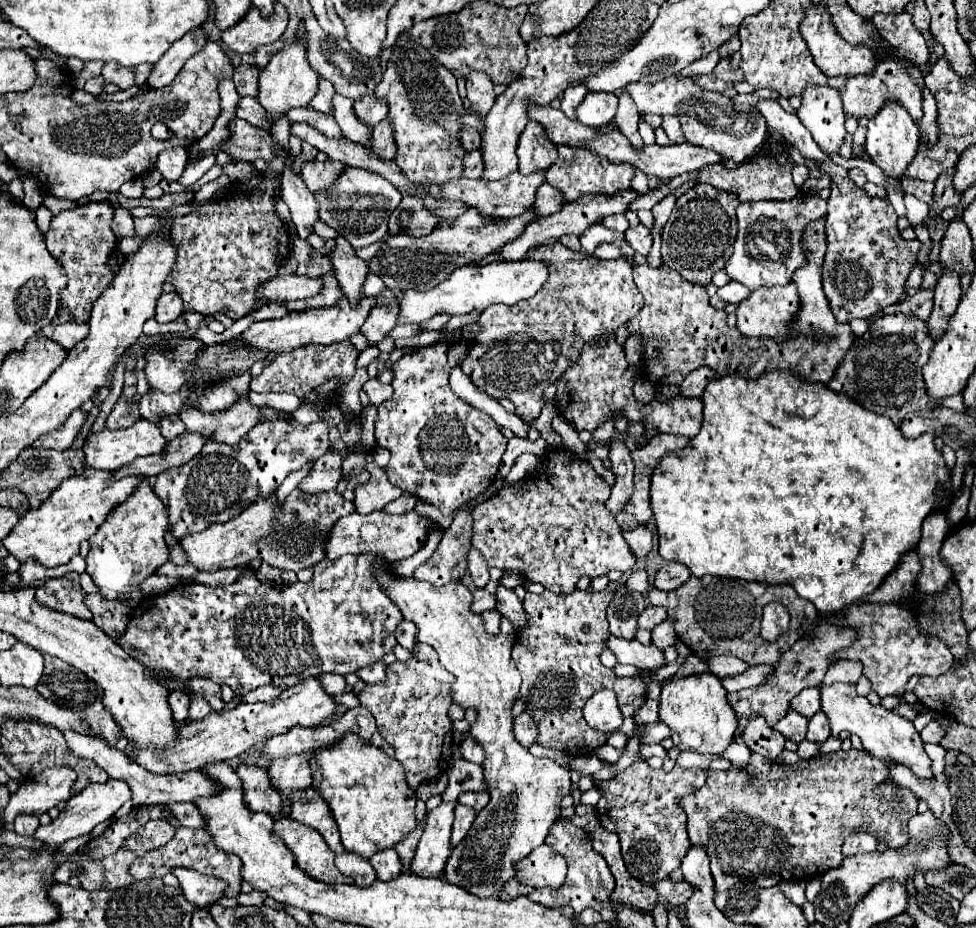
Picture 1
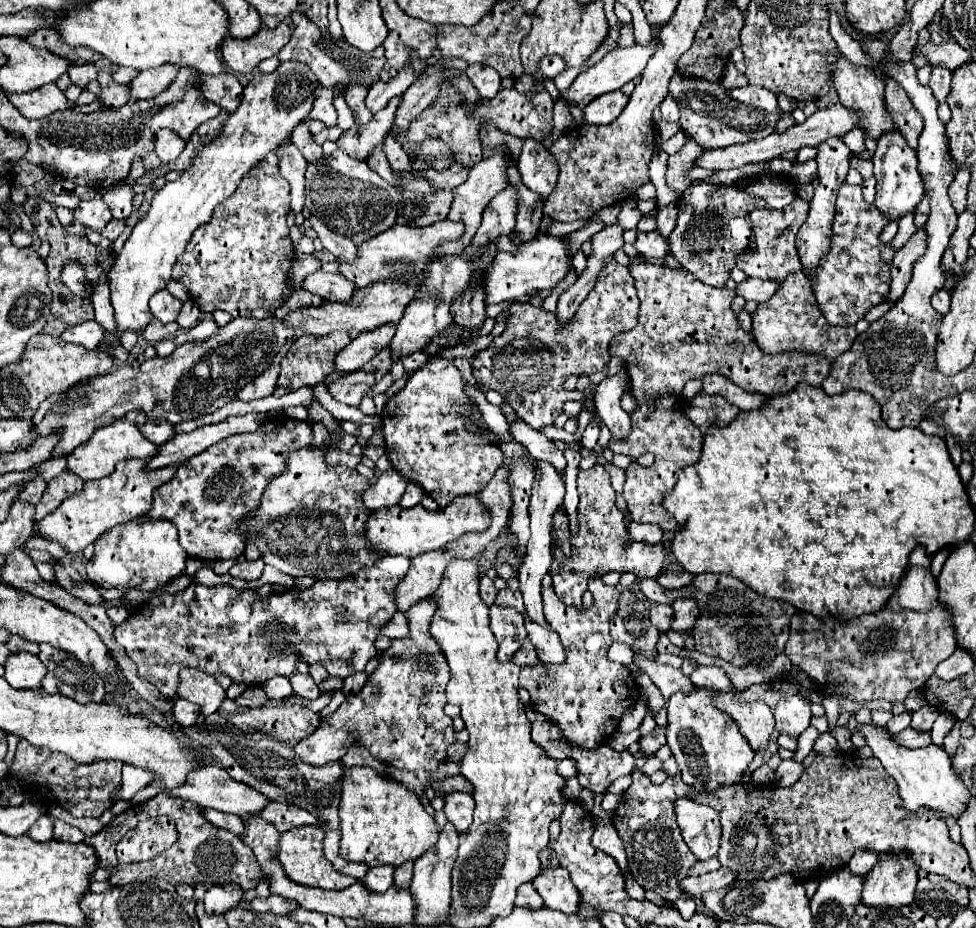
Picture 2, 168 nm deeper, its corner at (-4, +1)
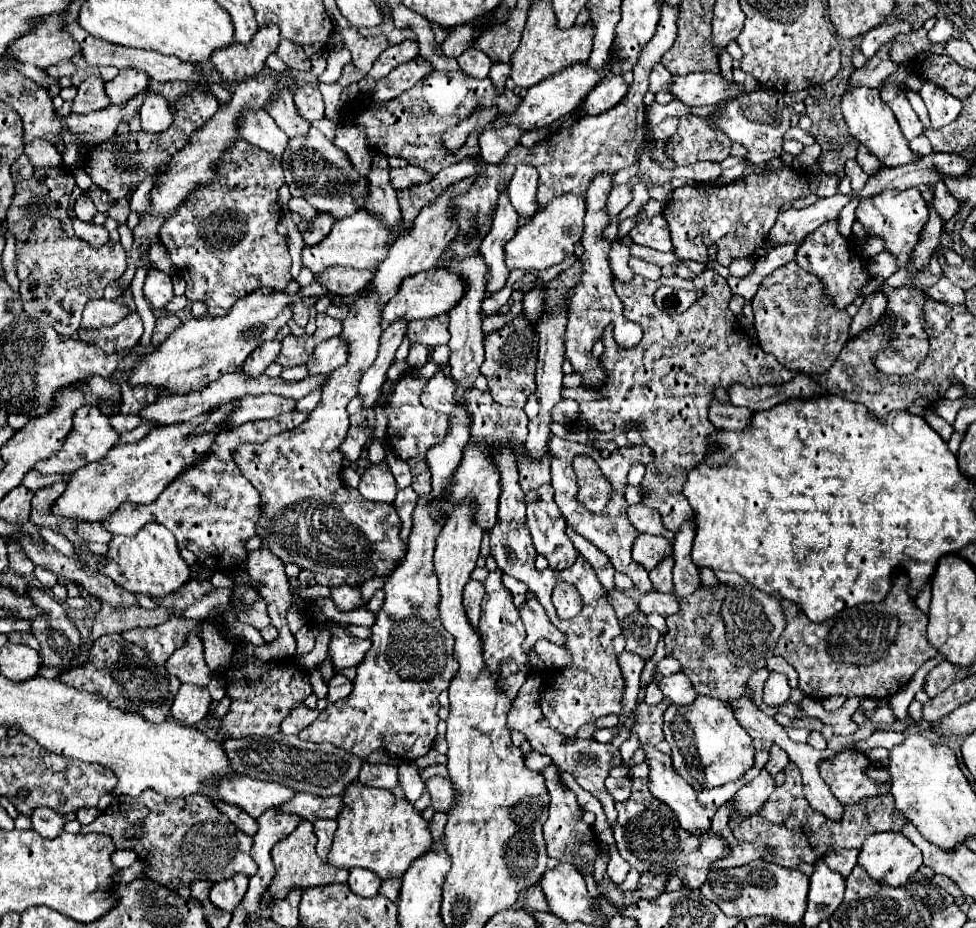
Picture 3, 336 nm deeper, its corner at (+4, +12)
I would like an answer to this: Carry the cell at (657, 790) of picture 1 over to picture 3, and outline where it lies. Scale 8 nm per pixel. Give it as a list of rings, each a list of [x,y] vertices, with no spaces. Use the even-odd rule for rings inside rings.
[[[632,779],[632,795],[624,803],[616,803],[618,819],[614,827],[614,839],[622,859],[634,867],[638,873],[680,877],[682,885],[688,889],[698,889],[710,873],[714,859],[724,857],[728,845],[722,837],[714,833],[704,833],[702,837],[690,837],[684,829],[678,829],[674,813],[666,809],[660,801],[654,801],[654,795],[648,789],[648,779]]]

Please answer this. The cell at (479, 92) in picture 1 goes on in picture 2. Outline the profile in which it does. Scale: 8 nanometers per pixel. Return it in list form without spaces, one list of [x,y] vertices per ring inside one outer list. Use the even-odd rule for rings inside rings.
[[[474,64],[474,66],[468,66],[466,70],[468,78],[472,80],[472,84],[476,86],[476,90],[480,92],[482,98],[490,100],[496,96],[496,92],[500,90],[500,76],[494,68],[490,66],[484,66],[484,64]]]

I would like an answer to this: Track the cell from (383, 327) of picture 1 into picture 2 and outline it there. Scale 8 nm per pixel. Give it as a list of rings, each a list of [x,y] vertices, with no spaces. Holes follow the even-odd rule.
[[[384,324],[384,328],[358,334],[346,348],[342,348],[342,352],[338,352],[336,362],[334,362],[334,372],[352,374],[352,372],[360,370],[386,344],[390,344],[394,332],[396,332],[396,326],[386,326]]]

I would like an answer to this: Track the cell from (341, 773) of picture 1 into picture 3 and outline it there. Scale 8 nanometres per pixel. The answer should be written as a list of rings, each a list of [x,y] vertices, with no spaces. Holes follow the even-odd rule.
[[[358,779],[342,793],[342,809],[336,817],[338,829],[334,833],[328,863],[336,867],[366,867],[382,879],[400,877],[418,855],[432,847],[432,835],[426,819],[406,799],[398,799],[388,789],[366,787]]]

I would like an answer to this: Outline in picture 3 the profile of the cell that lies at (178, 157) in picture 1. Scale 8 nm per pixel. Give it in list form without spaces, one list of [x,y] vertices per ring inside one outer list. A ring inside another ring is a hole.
[[[146,97],[140,109],[140,123],[144,133],[162,133],[172,125],[172,113],[164,97]]]

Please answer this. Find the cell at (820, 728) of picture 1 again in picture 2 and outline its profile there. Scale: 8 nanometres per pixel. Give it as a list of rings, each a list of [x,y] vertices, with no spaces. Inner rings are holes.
[[[806,728],[806,732],[802,732],[802,736],[798,738],[798,748],[794,752],[794,762],[802,762],[804,756],[808,756],[812,752],[812,746],[814,746],[814,740],[818,738],[818,730],[816,728]]]

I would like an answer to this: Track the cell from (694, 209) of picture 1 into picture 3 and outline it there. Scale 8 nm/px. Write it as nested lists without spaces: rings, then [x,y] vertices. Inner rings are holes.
[[[784,167],[782,171],[772,171],[770,175],[750,175],[728,185],[696,183],[684,185],[666,203],[664,217],[670,225],[674,255],[678,259],[694,259],[702,265],[724,265],[728,267],[732,259],[742,259],[774,225],[774,217],[784,203],[798,197],[810,195],[806,173],[794,173],[794,169]],[[710,249],[716,251],[710,255]]]

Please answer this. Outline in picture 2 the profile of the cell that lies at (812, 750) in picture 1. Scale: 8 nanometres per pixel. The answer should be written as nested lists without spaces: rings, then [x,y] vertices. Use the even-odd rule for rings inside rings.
[[[782,760],[780,762],[780,766],[776,768],[776,784],[782,788],[782,786],[790,786],[790,784],[794,784],[798,778],[800,778],[800,774],[804,772],[804,766],[802,766],[802,762],[792,762],[792,760]]]

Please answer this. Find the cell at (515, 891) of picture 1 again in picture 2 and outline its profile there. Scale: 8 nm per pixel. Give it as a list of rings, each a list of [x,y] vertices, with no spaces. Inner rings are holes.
[[[522,884],[522,886],[518,888],[516,906],[524,906],[524,908],[530,908],[530,910],[538,910],[538,908],[544,906],[544,900],[542,900],[542,896],[534,890],[532,884]]]

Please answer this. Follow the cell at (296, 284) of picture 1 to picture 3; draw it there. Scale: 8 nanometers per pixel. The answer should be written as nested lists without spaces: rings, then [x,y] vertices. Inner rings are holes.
[[[328,267],[322,273],[316,273],[314,279],[324,285],[332,295],[354,295],[364,289],[364,285],[374,277],[372,271],[360,271],[350,267]]]

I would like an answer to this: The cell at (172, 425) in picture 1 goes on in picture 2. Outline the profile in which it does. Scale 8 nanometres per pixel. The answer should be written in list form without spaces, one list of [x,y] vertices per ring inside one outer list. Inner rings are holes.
[[[148,420],[142,428],[140,428],[142,436],[146,440],[150,440],[152,444],[156,446],[162,446],[164,442],[168,442],[172,438],[172,432],[174,432],[174,426],[172,424],[166,424],[166,420]]]

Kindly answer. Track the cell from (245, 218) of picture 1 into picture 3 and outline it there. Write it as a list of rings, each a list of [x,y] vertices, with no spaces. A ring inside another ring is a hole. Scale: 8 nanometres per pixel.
[[[238,141],[218,163],[218,175],[210,185],[204,185],[162,225],[160,241],[164,243],[172,263],[178,273],[186,279],[186,297],[188,301],[204,301],[208,305],[210,315],[226,315],[234,303],[258,289],[282,291],[290,275],[290,253],[286,245],[286,237],[282,237],[276,227],[280,221],[280,205],[278,205],[278,189],[284,185],[284,169],[282,163],[270,153],[248,141]]]

